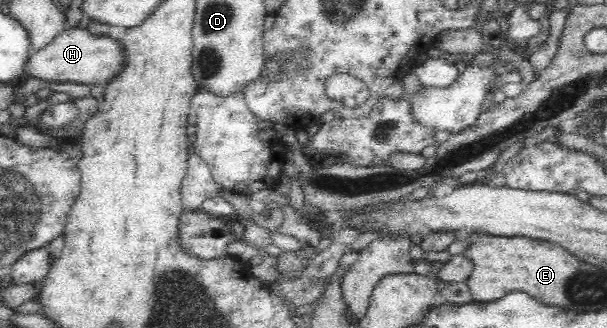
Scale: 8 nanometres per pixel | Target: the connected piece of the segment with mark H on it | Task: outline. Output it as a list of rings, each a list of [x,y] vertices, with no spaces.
[[[78,26],[60,31],[44,48],[26,58],[22,78],[40,78],[46,82],[76,83],[105,86],[120,71],[120,47],[110,36],[98,37]]]

